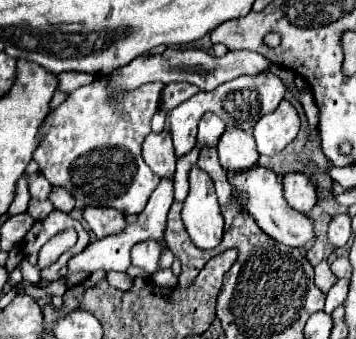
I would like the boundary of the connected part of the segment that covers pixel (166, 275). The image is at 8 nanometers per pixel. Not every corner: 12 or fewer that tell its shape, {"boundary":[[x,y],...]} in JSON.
{"boundary":[[171,268],[158,270],[150,278],[156,286],[173,288],[178,277]]}

